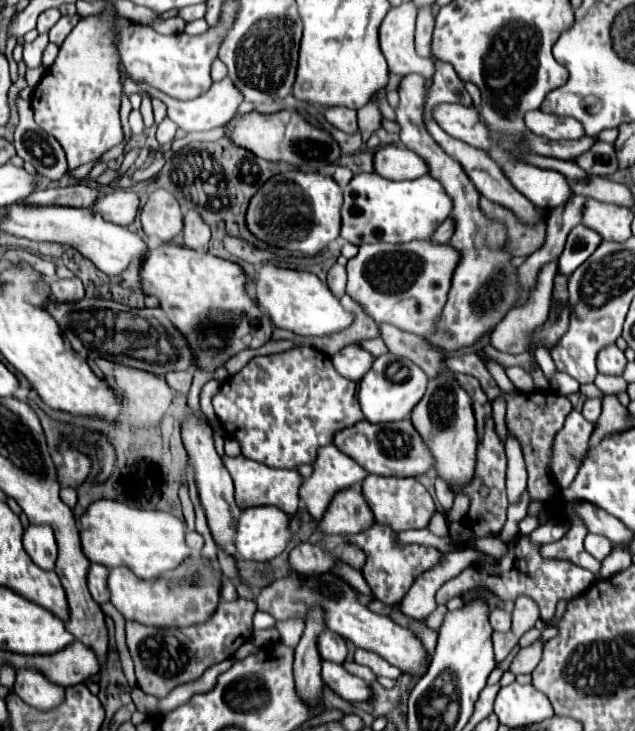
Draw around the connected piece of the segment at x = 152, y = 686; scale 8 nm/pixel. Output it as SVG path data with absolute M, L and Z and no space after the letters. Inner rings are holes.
M240 598L234 602L220 602L210 622L190 628L156 628L126 620L126 644L134 660L138 688L156 698L164 698L174 686L198 680L212 664L230 658L236 648L252 640L254 614L256 602Z

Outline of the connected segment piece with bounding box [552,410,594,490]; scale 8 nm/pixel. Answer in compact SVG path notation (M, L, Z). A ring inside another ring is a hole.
M572 410L566 418L564 428L558 432L554 440L552 470L562 490L566 490L578 474L578 468L586 454L586 440L590 438L592 428L594 426L586 422L586 418L580 412Z

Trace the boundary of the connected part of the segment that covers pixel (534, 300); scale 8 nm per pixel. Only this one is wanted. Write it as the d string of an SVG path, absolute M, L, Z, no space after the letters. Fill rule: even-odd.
M554 258L552 262L544 264L540 270L538 270L538 276L536 276L536 286L530 290L528 294L528 300L518 306L516 310L508 312L504 322L500 322L500 326L496 326L496 330L492 332L490 336L490 344L500 350L500 352L510 352L510 354L522 354L528 350L528 336L534 328L538 328L540 324L546 322L548 318L548 310L550 310L550 296L552 296L552 282L554 282L554 276L558 272L558 258Z

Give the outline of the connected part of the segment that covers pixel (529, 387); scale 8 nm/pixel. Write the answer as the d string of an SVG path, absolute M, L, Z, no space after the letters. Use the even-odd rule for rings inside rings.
M518 366L508 367L505 369L505 372L515 388L520 392L532 392L534 390L532 374L526 372L524 368Z

